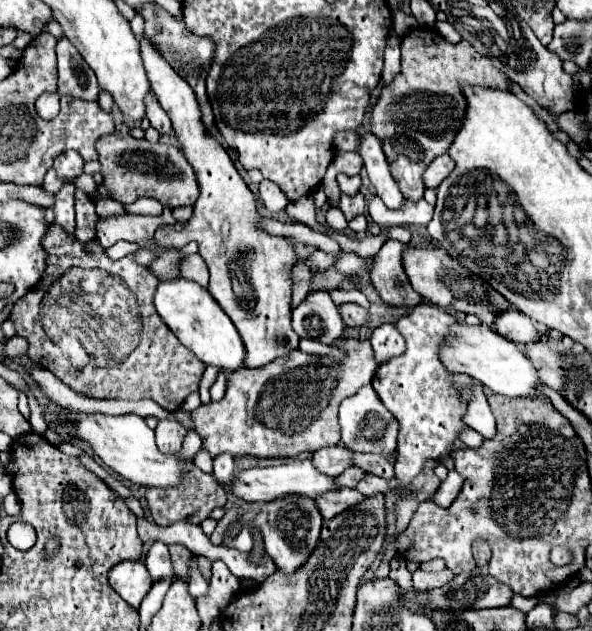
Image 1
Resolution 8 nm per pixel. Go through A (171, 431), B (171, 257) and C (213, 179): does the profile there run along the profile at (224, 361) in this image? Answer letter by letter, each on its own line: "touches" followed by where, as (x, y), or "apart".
A: apart
B: touches (171, 278)
C: touches (231, 322)

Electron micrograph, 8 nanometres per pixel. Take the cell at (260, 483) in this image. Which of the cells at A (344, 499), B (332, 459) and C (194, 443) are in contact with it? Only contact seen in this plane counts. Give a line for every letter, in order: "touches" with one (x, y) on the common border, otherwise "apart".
A: touches (325, 492)
B: touches (317, 469)
C: apart

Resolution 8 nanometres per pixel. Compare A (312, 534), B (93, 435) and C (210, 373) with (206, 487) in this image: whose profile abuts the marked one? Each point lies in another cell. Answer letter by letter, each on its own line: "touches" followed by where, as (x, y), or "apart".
A: apart
B: touches (169, 486)
C: apart

